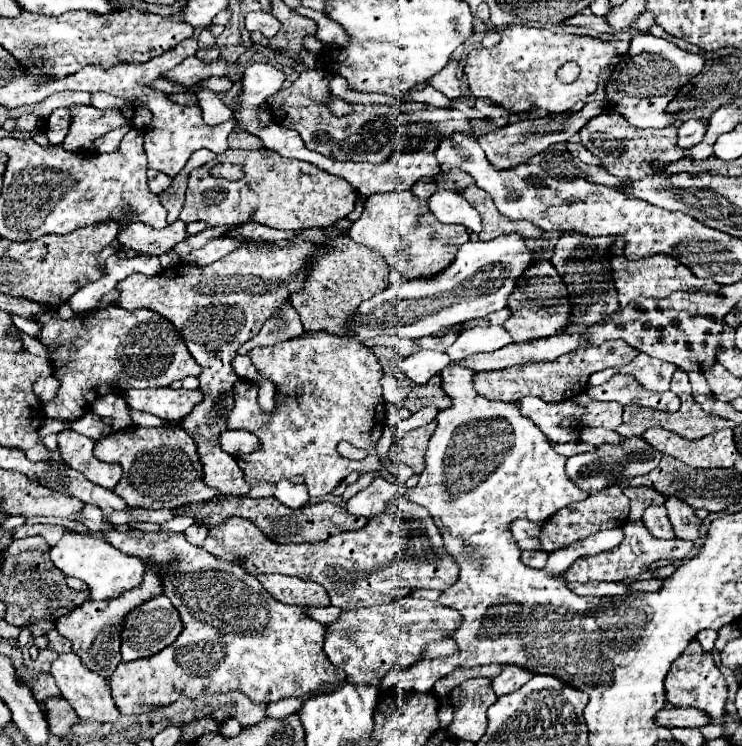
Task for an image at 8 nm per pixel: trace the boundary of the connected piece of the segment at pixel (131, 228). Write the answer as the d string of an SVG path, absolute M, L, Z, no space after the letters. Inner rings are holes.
M174 221L166 229L152 229L144 223L128 223L124 229L120 229L116 241L126 247L134 249L144 255L162 255L170 251L176 243L186 239L186 225L182 221Z

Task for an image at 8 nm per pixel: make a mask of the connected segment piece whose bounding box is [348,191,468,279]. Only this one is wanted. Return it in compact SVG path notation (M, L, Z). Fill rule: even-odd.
M396 191L396 193L376 193L366 199L364 211L358 221L352 223L348 229L348 235L366 247L376 249L390 267L400 267L404 277L408 279L420 279L420 277L430 277L446 267L446 263L452 263L458 247L468 241L468 233L458 233L460 225L442 225L438 219L428 211L424 203L420 203L410 191ZM416 219L422 219L420 225L414 225ZM404 251L408 253L408 259L404 259ZM432 263L432 267L428 267Z

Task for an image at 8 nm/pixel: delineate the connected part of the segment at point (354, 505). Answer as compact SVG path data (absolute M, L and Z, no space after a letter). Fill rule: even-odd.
M376 477L366 489L358 491L352 499L348 499L346 511L360 517L374 517L382 513L382 509L386 507L386 501L390 501L396 495L396 491L400 493L398 483L390 483L382 477Z

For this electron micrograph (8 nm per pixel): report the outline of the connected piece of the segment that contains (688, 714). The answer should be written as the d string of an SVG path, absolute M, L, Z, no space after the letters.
M670 707L670 709L662 709L656 715L656 723L664 725L664 727L704 727L708 723L708 717L704 715L704 711L700 709L692 709L692 707Z

